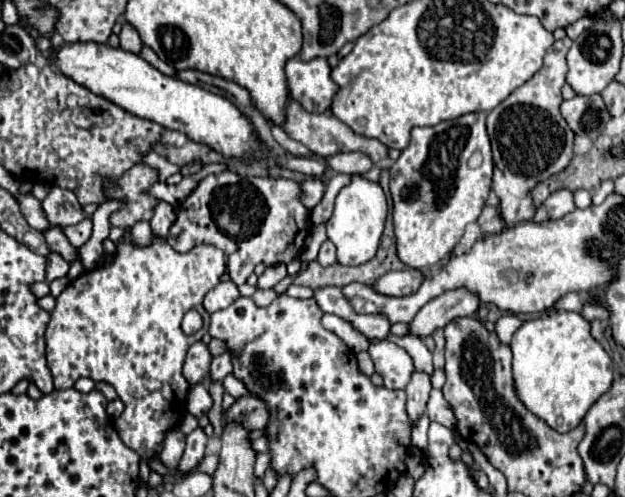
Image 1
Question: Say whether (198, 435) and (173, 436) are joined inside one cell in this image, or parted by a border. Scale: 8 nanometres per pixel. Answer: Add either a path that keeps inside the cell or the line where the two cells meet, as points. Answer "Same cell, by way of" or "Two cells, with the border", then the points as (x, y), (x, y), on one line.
Two cells, with the border (178, 470), (178, 464), (180, 463), (181, 457), (183, 456), (185, 450), (186, 436)

